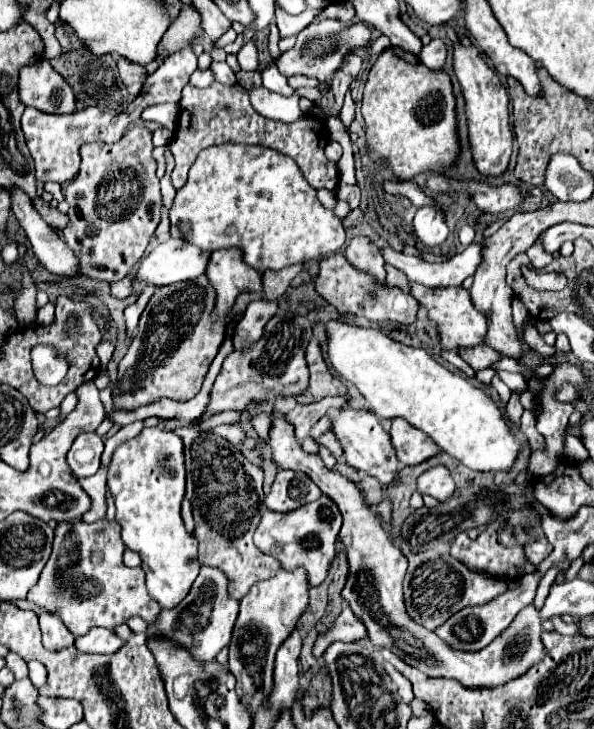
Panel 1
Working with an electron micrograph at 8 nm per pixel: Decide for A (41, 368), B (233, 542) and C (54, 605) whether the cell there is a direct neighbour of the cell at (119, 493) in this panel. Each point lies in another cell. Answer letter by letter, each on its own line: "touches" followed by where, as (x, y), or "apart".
A: apart
B: touches (182, 453)
C: touches (147, 589)

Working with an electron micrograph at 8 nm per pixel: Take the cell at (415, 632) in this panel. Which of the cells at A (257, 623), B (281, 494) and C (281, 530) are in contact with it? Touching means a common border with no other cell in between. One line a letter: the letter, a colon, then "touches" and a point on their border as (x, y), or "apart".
A: apart
B: touches (307, 476)
C: touches (339, 510)

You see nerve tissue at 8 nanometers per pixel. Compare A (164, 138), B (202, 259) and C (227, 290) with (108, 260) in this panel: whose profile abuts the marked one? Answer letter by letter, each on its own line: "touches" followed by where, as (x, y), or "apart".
A: touches (151, 140)
B: touches (140, 261)
C: apart

